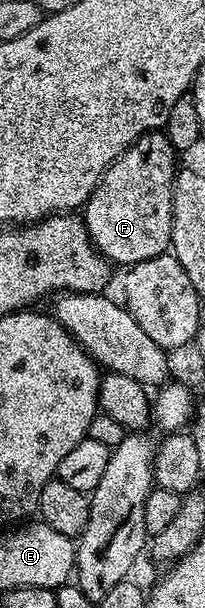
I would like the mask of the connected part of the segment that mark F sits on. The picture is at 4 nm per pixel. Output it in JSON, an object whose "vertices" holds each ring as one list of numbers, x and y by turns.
{"vertices":[[149,132,143,134,134,144,130,144,126,148,126,152,122,152,122,156,118,156,110,163,104,170,104,175,100,177,100,182,94,188,94,192,89,196,87,202,82,207,82,217,84,219,84,227,88,229,88,235,95,246,98,253,103,258,107,258,109,263,115,264,116,262,121,268,127,268,135,264,135,262,141,262,142,260,150,260,154,256,165,253,171,247,172,244,172,185,176,179,176,172,178,169,178,151,172,147,167,134,163,132]]}

